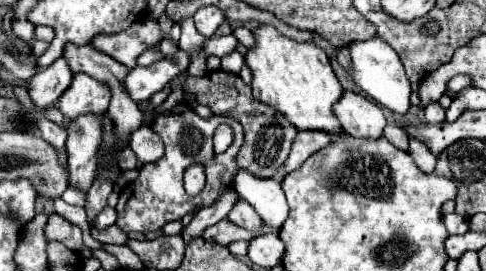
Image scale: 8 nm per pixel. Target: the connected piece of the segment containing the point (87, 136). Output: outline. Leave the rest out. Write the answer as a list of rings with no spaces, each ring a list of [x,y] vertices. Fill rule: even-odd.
[[[79,116],[67,126],[67,154],[69,154],[69,186],[87,192],[95,178],[97,148],[101,144],[103,116]]]

